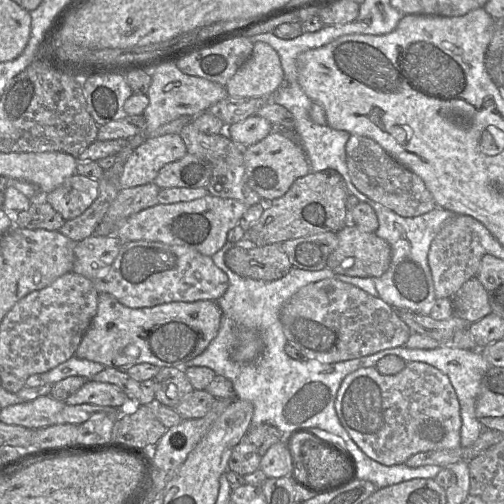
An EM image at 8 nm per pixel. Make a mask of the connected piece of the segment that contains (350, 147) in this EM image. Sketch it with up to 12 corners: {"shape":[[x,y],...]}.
{"shape":[[350,136],[360,192],[402,217],[437,207],[423,180],[369,137]]}

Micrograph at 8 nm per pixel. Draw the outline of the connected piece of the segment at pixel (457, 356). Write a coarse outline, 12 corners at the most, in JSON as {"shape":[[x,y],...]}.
{"shape":[[451,342],[424,350],[382,351],[427,363],[448,376],[460,404],[461,446],[484,428],[475,416],[482,377],[491,367],[480,350]]}

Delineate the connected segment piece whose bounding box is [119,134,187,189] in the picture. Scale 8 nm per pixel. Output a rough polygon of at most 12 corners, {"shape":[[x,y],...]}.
{"shape":[[180,134],[147,138],[127,158],[119,188],[153,183],[187,154]]}

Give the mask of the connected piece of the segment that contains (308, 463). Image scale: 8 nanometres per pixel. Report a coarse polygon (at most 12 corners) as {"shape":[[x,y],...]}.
{"shape":[[300,432],[289,444],[310,489],[343,482],[350,465],[340,453]]}

